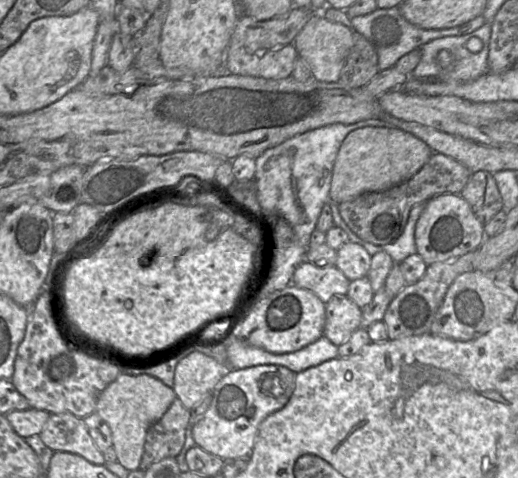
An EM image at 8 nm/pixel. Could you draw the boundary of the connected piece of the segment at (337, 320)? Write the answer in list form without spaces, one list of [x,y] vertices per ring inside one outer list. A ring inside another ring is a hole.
[[[335,295],[326,303],[324,335],[336,346],[361,327],[362,309],[347,295]]]

